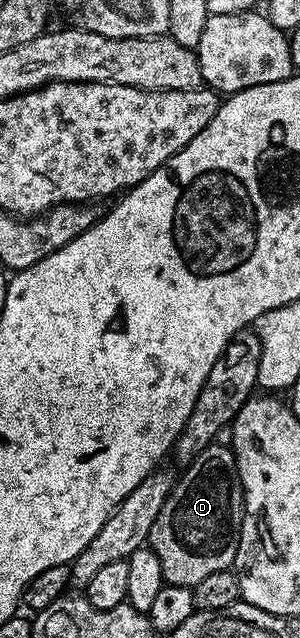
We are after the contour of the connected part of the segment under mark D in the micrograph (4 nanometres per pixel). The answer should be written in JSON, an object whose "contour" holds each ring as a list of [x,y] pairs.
{"contour":[[[217,442],[202,450],[202,454],[195,456],[183,471],[173,483],[172,492],[150,530],[147,547],[154,550],[162,564],[165,584],[195,589],[202,578],[210,578],[210,574],[218,574],[218,570],[229,570],[236,563],[240,521],[244,519],[244,488],[236,469],[236,455],[227,443]]]}

